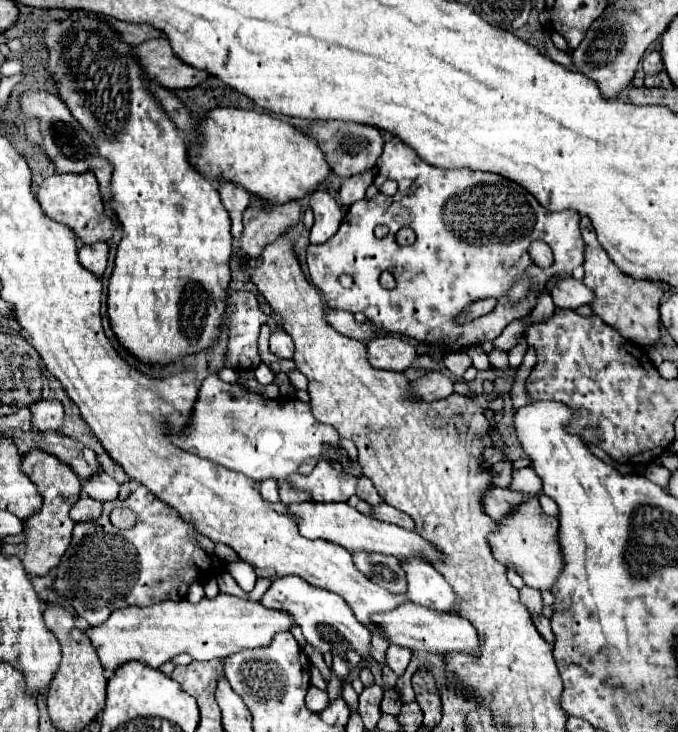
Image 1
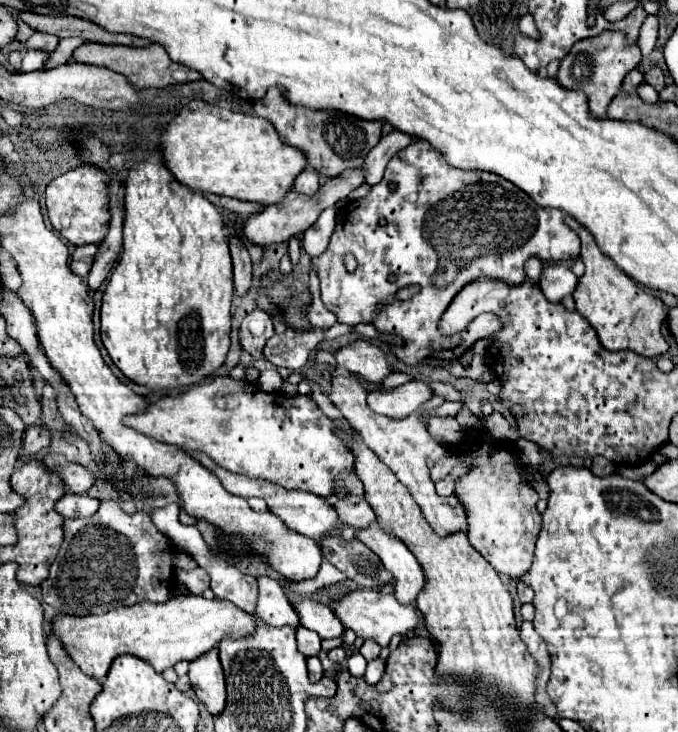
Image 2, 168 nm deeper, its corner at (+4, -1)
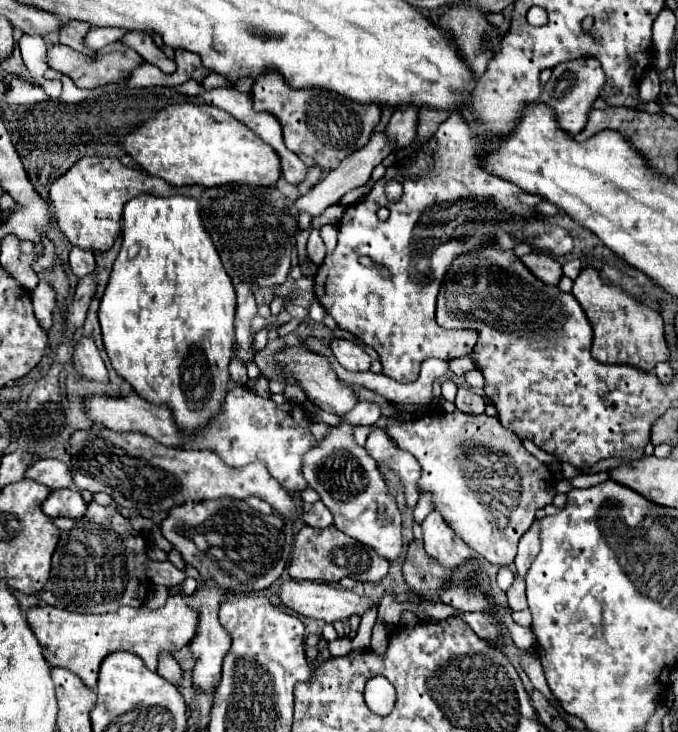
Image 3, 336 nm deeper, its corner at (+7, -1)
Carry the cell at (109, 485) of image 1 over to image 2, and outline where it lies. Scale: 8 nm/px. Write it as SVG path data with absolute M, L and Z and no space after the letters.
M70 463L68 467L52 467L52 469L64 479L68 491L78 493L78 495L88 493L88 489L96 483L94 473L90 473L86 467L78 465L78 463Z

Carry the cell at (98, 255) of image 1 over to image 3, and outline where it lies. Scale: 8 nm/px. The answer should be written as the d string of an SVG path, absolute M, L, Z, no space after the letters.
M73 247L69 253L69 265L75 277L85 277L95 271L95 257L91 251L83 251L79 247Z

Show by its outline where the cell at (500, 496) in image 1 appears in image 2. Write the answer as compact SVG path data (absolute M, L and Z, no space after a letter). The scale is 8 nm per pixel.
M330 367L332 373L332 391L330 391L330 401L340 409L340 413L344 415L344 419L348 419L348 423L364 437L366 445L396 473L398 481L402 485L408 487L408 491L412 493L414 501L420 505L426 521L432 525L432 529L440 535L448 535L448 533L456 533L456 531L466 531L468 529L468 515L466 509L462 505L462 501L452 493L448 497L442 497L436 493L434 483L430 479L430 467L427 459L441 459L447 457L447 452L438 441L435 441L426 431L424 425L420 425L420 421L416 421L416 417L420 417L422 411L441 406L446 400L441 396L434 396L427 401L418 411L414 411L412 415L408 415L406 419L392 419L386 415L376 415L368 403L366 403L366 395L368 391L346 371L340 367Z

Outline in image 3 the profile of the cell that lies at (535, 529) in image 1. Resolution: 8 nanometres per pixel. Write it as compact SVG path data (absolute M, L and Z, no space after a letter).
M361 385L353 387L357 401L373 401L381 407L391 441L419 461L419 491L431 495L433 509L443 515L455 535L489 563L509 567L521 535L535 521L535 511L553 503L557 479L551 469L535 459L497 417L471 415L459 409L445 413L431 407L421 417L397 419L393 403Z

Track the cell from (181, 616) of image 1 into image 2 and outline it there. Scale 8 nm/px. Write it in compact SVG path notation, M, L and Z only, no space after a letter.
M178 595L166 603L140 603L134 607L118 607L104 615L68 617L58 615L52 623L54 635L60 637L72 661L96 679L106 679L112 661L118 655L134 655L148 661L158 673L174 667L178 661L194 661L224 639L244 639L256 631L250 613L238 609L230 601L204 599L200 595Z

